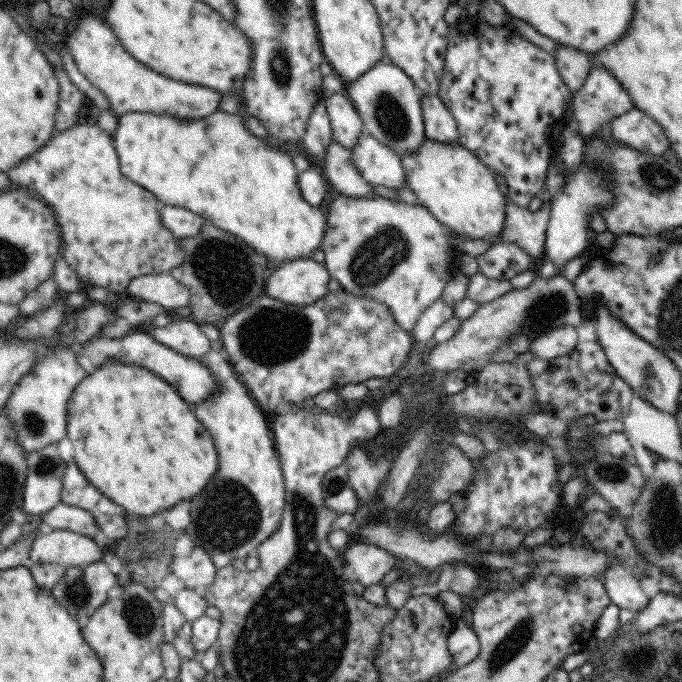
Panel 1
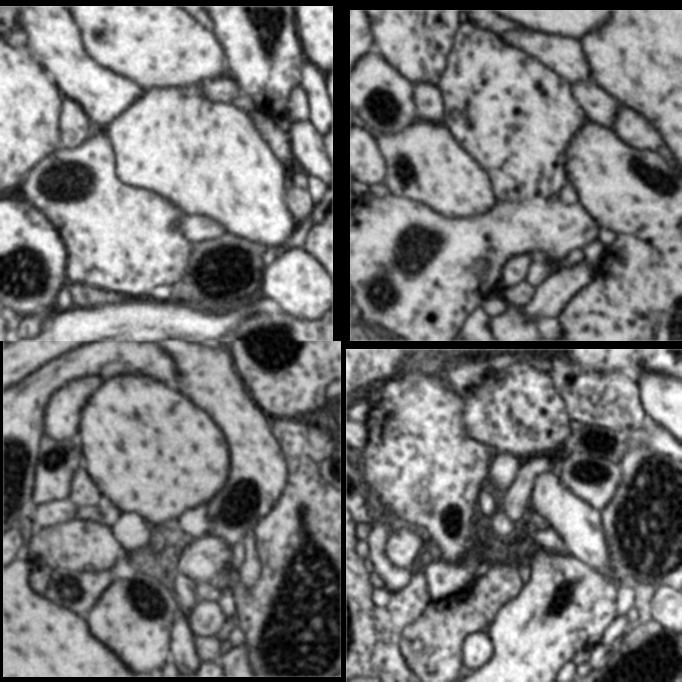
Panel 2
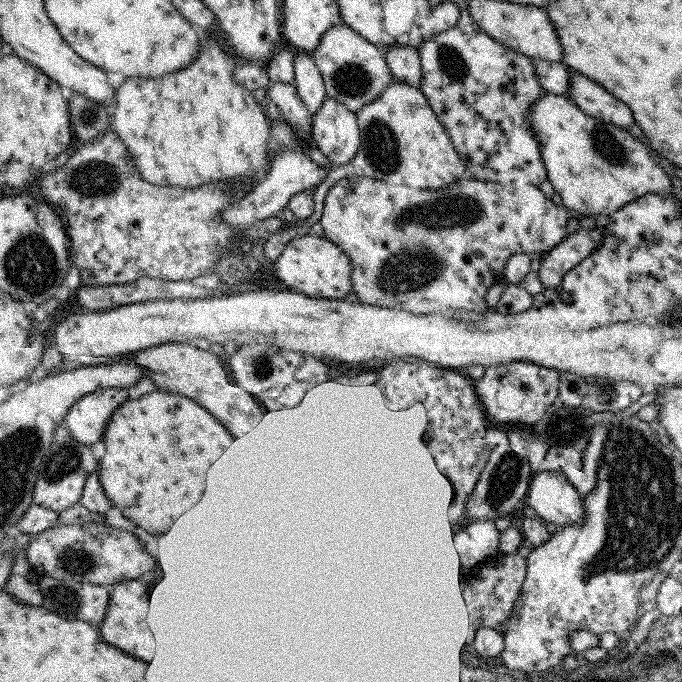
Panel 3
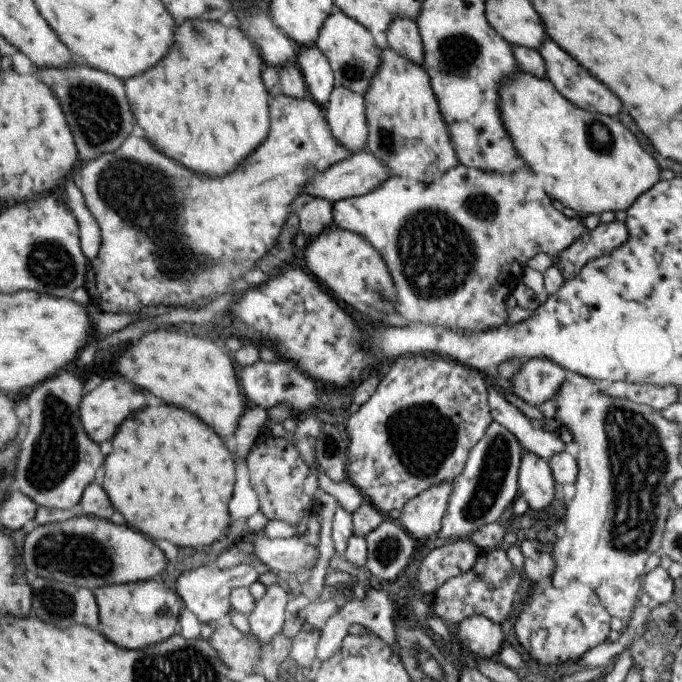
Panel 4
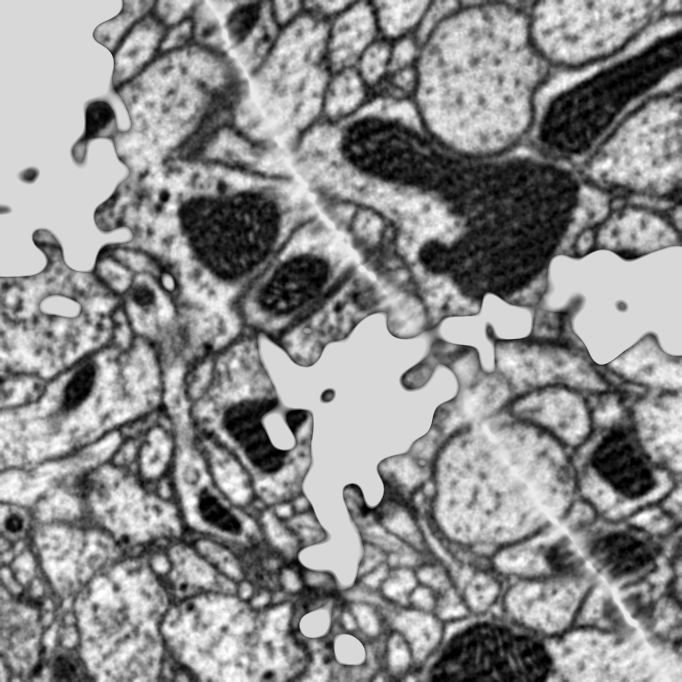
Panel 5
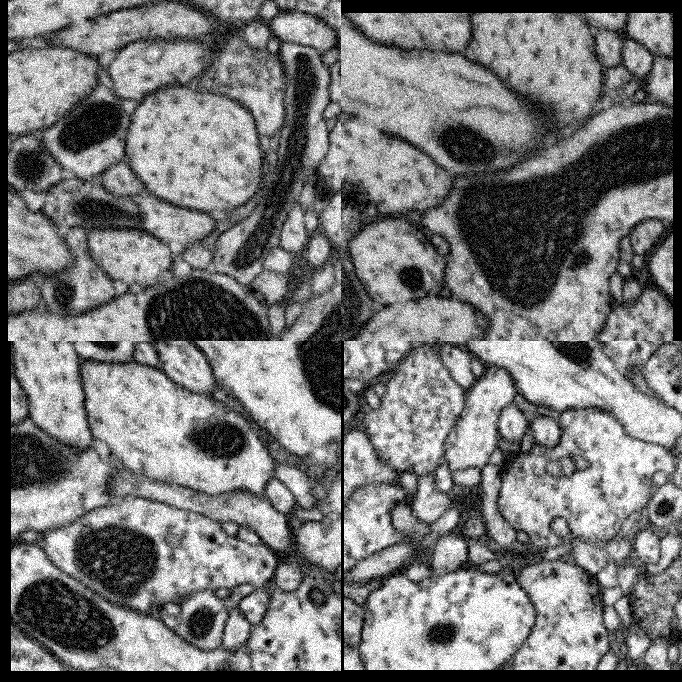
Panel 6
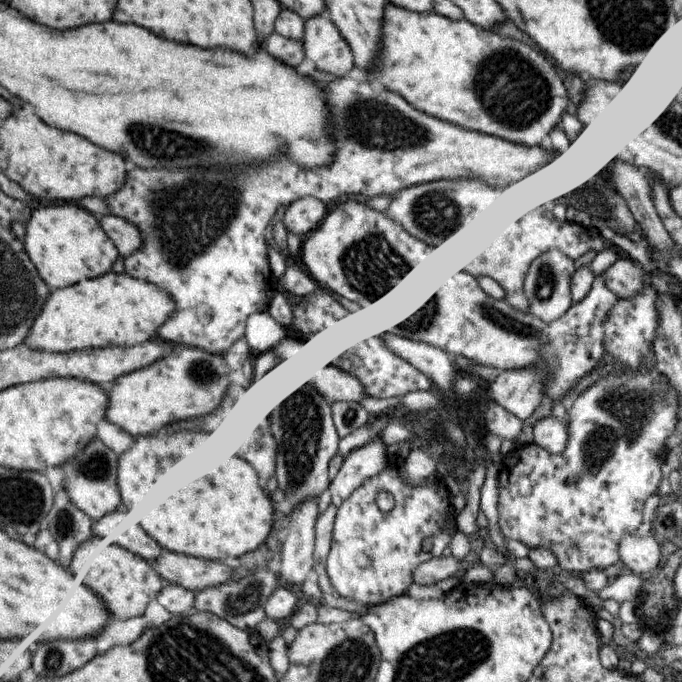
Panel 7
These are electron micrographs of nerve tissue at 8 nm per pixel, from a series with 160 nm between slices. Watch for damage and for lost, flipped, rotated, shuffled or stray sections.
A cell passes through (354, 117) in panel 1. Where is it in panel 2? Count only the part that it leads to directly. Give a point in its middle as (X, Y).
(312, 81)

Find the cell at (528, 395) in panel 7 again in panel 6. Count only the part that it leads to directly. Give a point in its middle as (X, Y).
(474, 437)

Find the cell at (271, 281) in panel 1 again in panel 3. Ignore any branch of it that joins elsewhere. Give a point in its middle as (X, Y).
(313, 265)

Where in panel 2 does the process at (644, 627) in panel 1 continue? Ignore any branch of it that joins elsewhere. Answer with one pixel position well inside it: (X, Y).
(668, 607)

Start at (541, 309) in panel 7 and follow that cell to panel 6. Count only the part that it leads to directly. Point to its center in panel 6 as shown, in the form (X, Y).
(203, 619)

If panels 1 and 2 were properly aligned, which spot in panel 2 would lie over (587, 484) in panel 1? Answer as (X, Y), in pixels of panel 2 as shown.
(591, 492)

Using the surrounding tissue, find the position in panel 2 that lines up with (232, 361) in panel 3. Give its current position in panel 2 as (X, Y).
(242, 357)

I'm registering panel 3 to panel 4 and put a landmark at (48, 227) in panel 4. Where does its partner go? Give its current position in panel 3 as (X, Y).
(40, 225)

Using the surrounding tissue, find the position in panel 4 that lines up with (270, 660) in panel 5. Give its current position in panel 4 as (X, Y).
(408, 665)

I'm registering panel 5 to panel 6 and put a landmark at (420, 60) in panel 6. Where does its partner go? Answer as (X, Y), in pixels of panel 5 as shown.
(595, 53)

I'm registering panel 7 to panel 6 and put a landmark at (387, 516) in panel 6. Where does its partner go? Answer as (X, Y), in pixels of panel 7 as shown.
(396, 540)

